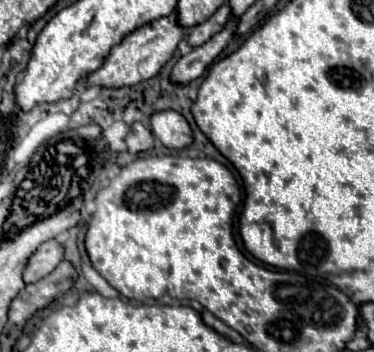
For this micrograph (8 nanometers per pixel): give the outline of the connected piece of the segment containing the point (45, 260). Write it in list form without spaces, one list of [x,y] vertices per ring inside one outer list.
[[[56,239],[42,243],[40,249],[30,257],[30,261],[24,269],[24,281],[26,283],[40,281],[44,275],[48,275],[56,269],[56,265],[62,261],[62,257],[64,257],[62,243],[58,243]]]

